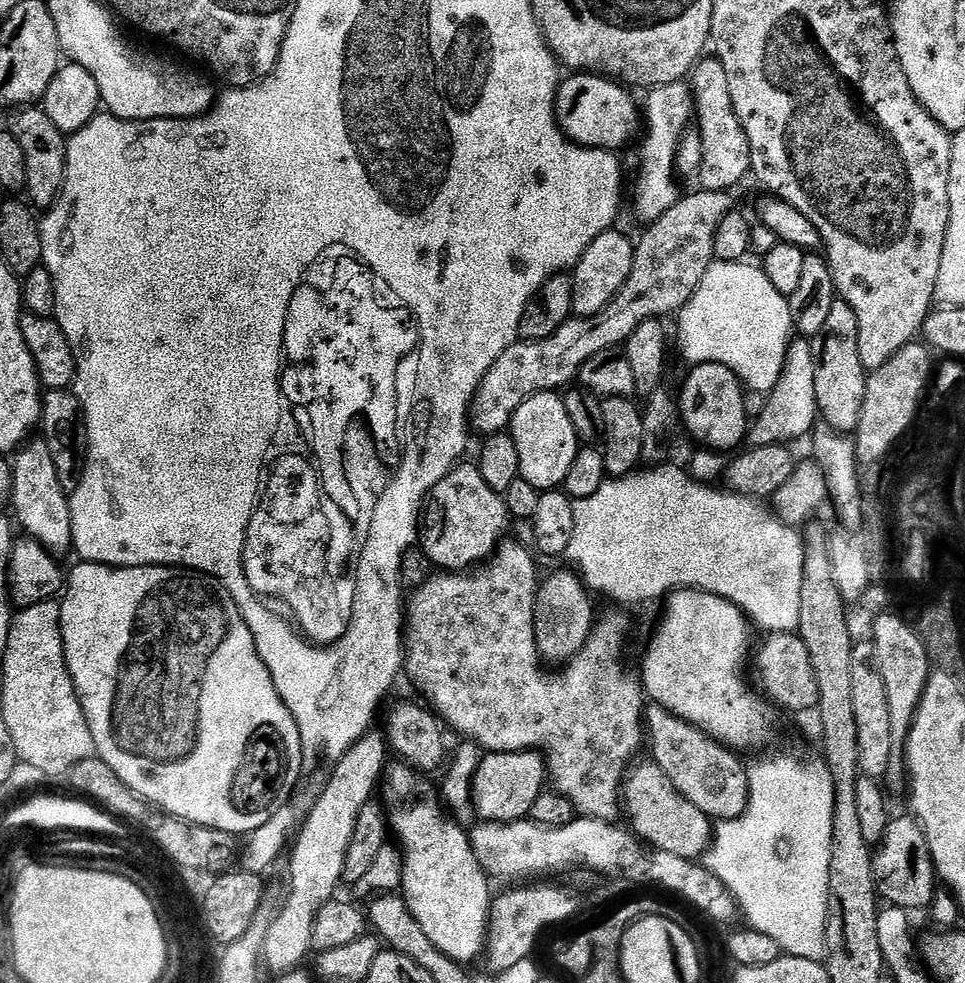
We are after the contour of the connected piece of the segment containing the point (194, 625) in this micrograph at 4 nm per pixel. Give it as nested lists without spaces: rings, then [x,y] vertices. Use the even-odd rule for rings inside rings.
[[[77,563],[72,576],[67,577],[66,587],[59,601],[61,610],[61,638],[64,643],[65,662],[77,698],[89,724],[90,734],[94,738],[96,756],[118,774],[118,778],[135,796],[163,810],[167,815],[175,816],[189,824],[197,824],[203,828],[213,828],[223,832],[240,834],[246,828],[246,822],[234,818],[227,805],[228,783],[232,781],[232,773],[236,773],[236,764],[241,754],[245,753],[245,743],[254,731],[262,727],[283,727],[291,738],[298,738],[300,731],[288,708],[282,702],[278,690],[268,673],[268,667],[256,649],[254,638],[246,626],[244,616],[239,607],[231,599],[225,598],[207,579],[196,574],[189,574],[175,568],[111,568],[108,564]]]

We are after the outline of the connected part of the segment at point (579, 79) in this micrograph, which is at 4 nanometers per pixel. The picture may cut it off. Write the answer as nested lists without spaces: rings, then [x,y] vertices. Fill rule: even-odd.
[[[572,74],[563,81],[556,94],[556,122],[561,132],[573,144],[582,148],[607,148],[620,150],[620,147],[641,127],[642,112],[632,101],[633,93],[617,81],[595,74]]]

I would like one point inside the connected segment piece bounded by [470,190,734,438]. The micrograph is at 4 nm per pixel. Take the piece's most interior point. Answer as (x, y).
(668, 265)

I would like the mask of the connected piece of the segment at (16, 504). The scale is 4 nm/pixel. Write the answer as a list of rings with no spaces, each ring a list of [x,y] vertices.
[[[32,438],[27,441],[25,447],[15,453],[12,464],[12,499],[10,508],[16,511],[20,524],[25,528],[31,539],[37,540],[47,552],[57,558],[63,558],[67,552],[73,551],[72,546],[72,510],[69,497],[62,490],[58,482],[58,472],[54,470],[54,458],[48,449],[48,443],[43,438]]]

